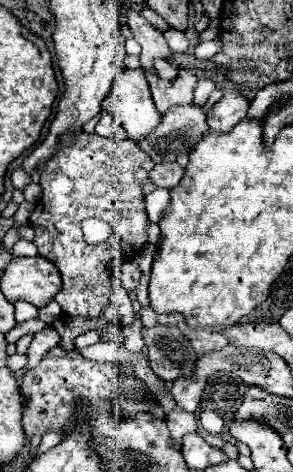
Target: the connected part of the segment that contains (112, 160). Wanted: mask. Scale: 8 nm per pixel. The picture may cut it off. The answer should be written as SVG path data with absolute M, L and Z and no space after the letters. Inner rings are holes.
M78 134L74 144L70 148L64 148L64 152L58 152L52 160L48 160L46 170L42 172L42 198L36 204L32 216L30 216L30 226L36 232L36 246L38 254L52 260L60 274L62 274L62 290L56 294L56 302L62 306L62 312L68 316L82 316L82 318L94 318L100 316L106 306L108 306L108 296L110 296L110 266L112 260L125 257L129 259L134 252L142 250L142 246L148 242L148 216L146 216L146 200L142 192L142 182L136 178L138 168L148 160L150 156L132 140L122 140L116 142L112 138L104 138L98 134ZM86 218L100 218L112 226L112 236L96 246L86 244L82 236L82 220Z

